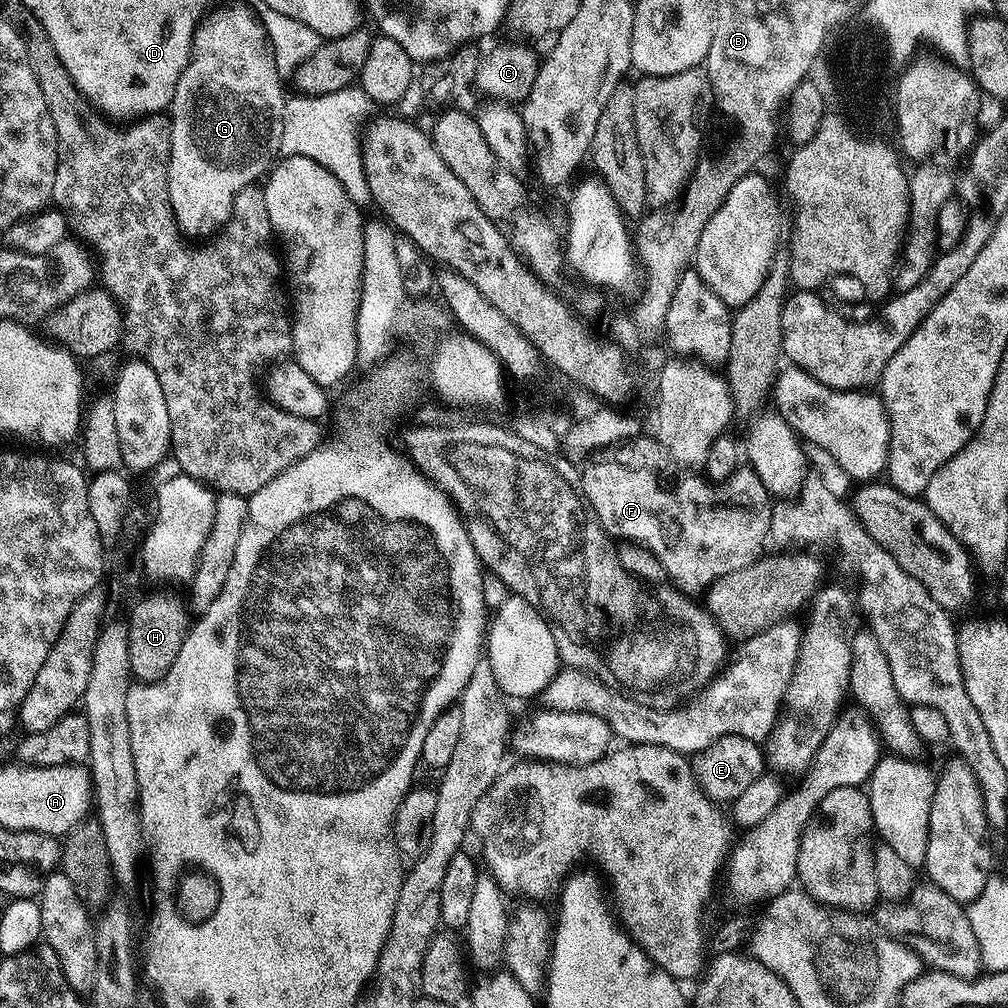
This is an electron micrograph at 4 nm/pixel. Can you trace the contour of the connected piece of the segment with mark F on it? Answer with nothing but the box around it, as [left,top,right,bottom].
[578,434,774,594]

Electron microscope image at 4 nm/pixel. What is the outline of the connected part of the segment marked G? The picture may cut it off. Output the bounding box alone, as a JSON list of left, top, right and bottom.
[168,2,286,237]

